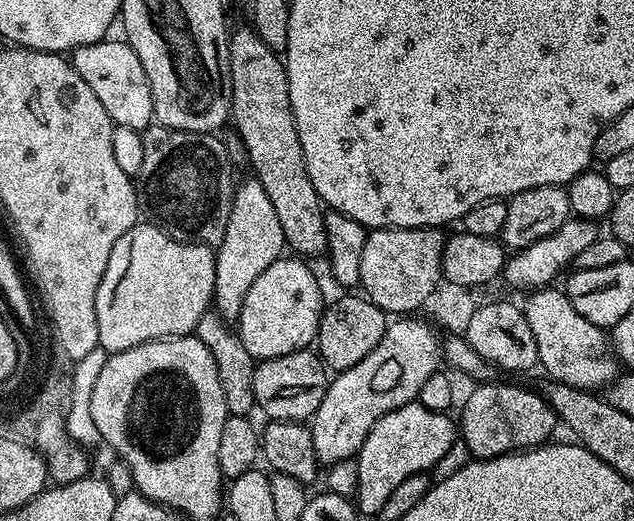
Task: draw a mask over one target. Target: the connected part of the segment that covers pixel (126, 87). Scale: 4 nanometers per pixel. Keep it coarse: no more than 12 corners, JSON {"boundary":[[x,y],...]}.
{"boundary":[[124,40],[79,46],[70,61],[115,125],[143,132],[154,100]]}

